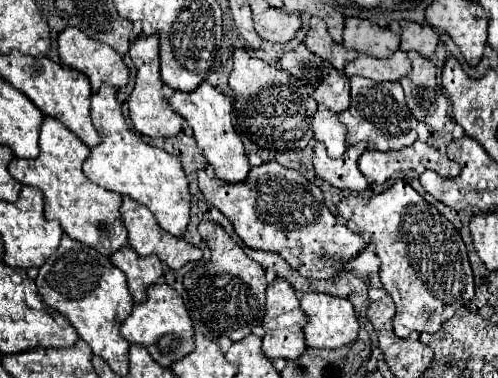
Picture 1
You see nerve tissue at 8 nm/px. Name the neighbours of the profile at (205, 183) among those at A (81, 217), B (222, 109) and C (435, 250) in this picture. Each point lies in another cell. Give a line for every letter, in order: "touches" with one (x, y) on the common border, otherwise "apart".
A: apart
B: touches (235, 182)
C: touches (357, 231)

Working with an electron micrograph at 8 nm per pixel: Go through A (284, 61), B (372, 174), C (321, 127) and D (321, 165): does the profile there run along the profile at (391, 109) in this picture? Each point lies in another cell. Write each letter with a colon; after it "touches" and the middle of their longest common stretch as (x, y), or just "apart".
A: touches (349, 87)
B: touches (382, 150)
C: touches (345, 128)
D: touches (358, 142)

